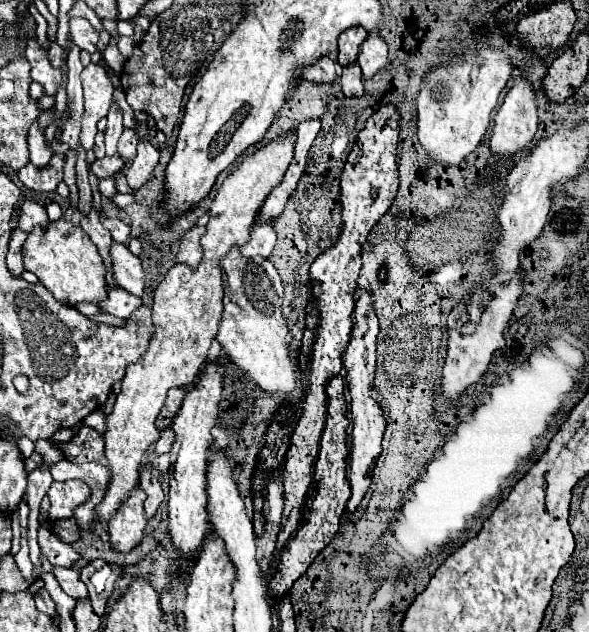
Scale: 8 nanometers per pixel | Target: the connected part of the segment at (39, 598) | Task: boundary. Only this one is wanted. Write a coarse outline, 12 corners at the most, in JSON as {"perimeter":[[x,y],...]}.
{"perimeter":[[46,589],[36,593],[36,607],[46,615],[56,613],[56,603]]}

